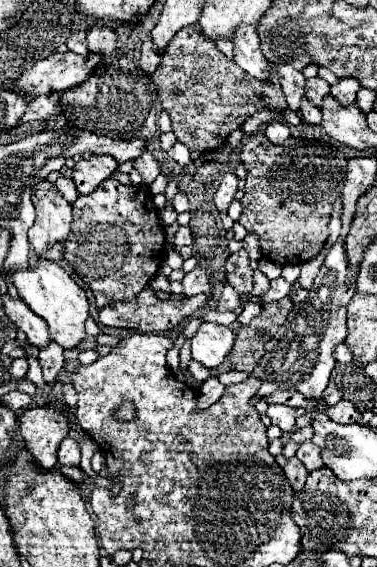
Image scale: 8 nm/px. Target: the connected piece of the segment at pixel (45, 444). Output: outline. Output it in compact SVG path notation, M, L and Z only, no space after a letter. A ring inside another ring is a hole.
M48 404L40 408L28 408L22 412L20 434L26 442L26 448L32 452L42 468L54 468L58 462L56 450L60 442L68 436L68 420L66 412Z

